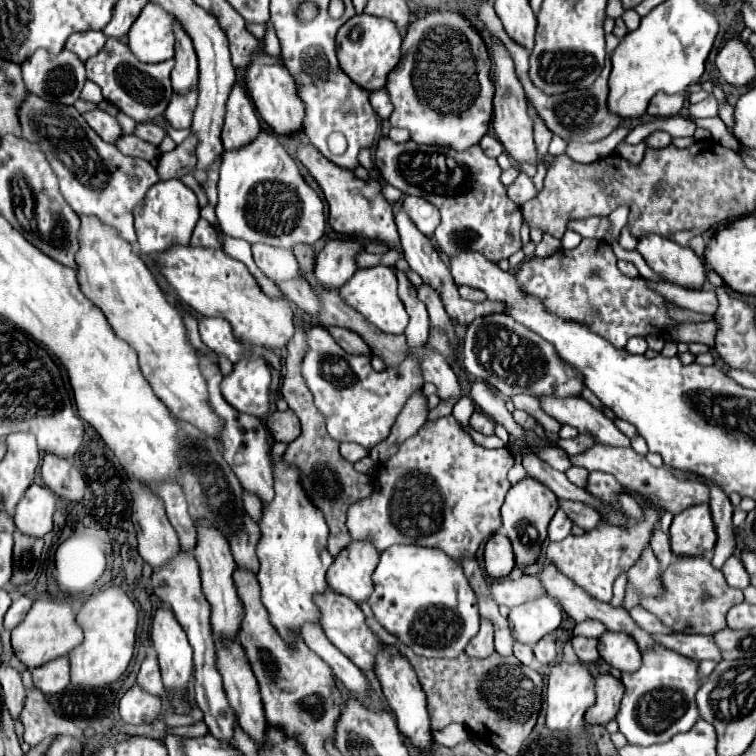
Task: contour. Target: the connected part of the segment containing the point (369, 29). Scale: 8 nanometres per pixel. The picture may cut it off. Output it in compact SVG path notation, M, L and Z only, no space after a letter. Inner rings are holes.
M362 13L362 15L354 15L340 27L336 35L336 45L338 45L338 61L342 71L354 83L358 83L358 87L366 91L376 91L386 85L388 73L400 61L402 35L398 33L396 25L390 19L380 19Z

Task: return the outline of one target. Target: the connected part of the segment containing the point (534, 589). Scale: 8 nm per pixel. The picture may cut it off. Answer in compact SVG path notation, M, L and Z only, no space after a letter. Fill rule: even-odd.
M522 575L516 581L510 579L494 581L490 585L490 591L492 597L498 601L498 605L506 605L510 609L528 603L530 599L538 599L538 595L546 595L546 589L542 587L542 583L538 583L536 575Z

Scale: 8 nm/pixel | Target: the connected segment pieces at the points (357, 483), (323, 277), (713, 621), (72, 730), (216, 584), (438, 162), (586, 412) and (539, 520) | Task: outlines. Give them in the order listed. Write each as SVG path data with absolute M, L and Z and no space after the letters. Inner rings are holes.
M296 321L294 339L288 343L286 349L288 349L288 355L286 355L286 375L282 381L282 397L286 399L288 407L298 415L302 423L302 433L298 435L298 439L294 439L288 445L284 453L284 461L296 463L302 469L302 485L308 497L312 499L312 503L324 513L326 523L330 527L326 547L332 555L338 555L350 543L350 533L346 529L346 509L350 503L368 497L372 491L372 483L364 473L358 473L352 467L352 463L340 455L338 443L330 439L326 431L326 421L322 419L322 413L314 407L314 397L310 395L310 389L306 387L306 381L302 379L302 371L300 371L302 355L306 353L306 331L302 321Z
M330 239L316 257L316 277L318 277L318 281L324 287L340 289L354 275L354 271L358 269L356 255L362 251L362 247L364 245L360 241L356 241L356 239Z
M682 557L676 559L662 573L664 595L660 599L646 597L640 601L644 609L654 613L664 625L674 629L674 633L702 633L714 635L718 629L726 629L726 613L730 607L744 601L742 589L730 587L722 571L714 569L706 557Z
M26 689L20 721L24 725L24 741L30 745L38 745L54 735L84 735L72 721L58 717L38 689Z
M202 523L202 527L196 527L196 529L198 529L198 539L194 547L194 559L198 561L198 567L200 567L202 591L206 595L206 601L212 607L212 629L216 633L236 637L242 621L242 603L236 595L236 587L232 579L232 573L236 567L234 557L230 553L230 547L224 535L218 535L218 531L214 531L212 527L206 527L206 523Z
M382 137L374 149L374 163L386 183L404 195L420 195L438 207L442 223L436 227L434 237L446 255L474 249L498 263L522 249L520 207L508 199L496 159L486 157L478 145L460 153L448 147L420 145L414 141L394 143Z
M544 397L540 399L542 409L560 421L562 425L572 425L580 433L594 437L602 445L610 447L630 447L630 439L598 409L594 409L582 397Z
M532 477L522 479L520 483L512 485L512 489L506 495L506 501L502 505L502 531L508 535L512 549L514 549L514 559L516 567L526 567L538 561L540 549L546 541L546 527L558 509L558 499L556 495L546 489L542 483L538 483Z

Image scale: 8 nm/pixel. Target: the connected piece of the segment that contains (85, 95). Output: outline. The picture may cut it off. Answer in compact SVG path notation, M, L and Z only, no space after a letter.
M86 81L86 85L84 85L84 89L82 89L82 93L80 93L80 99L82 101L92 101L92 103L100 103L102 101L102 93L100 93L100 87L98 85L94 85L92 81Z

